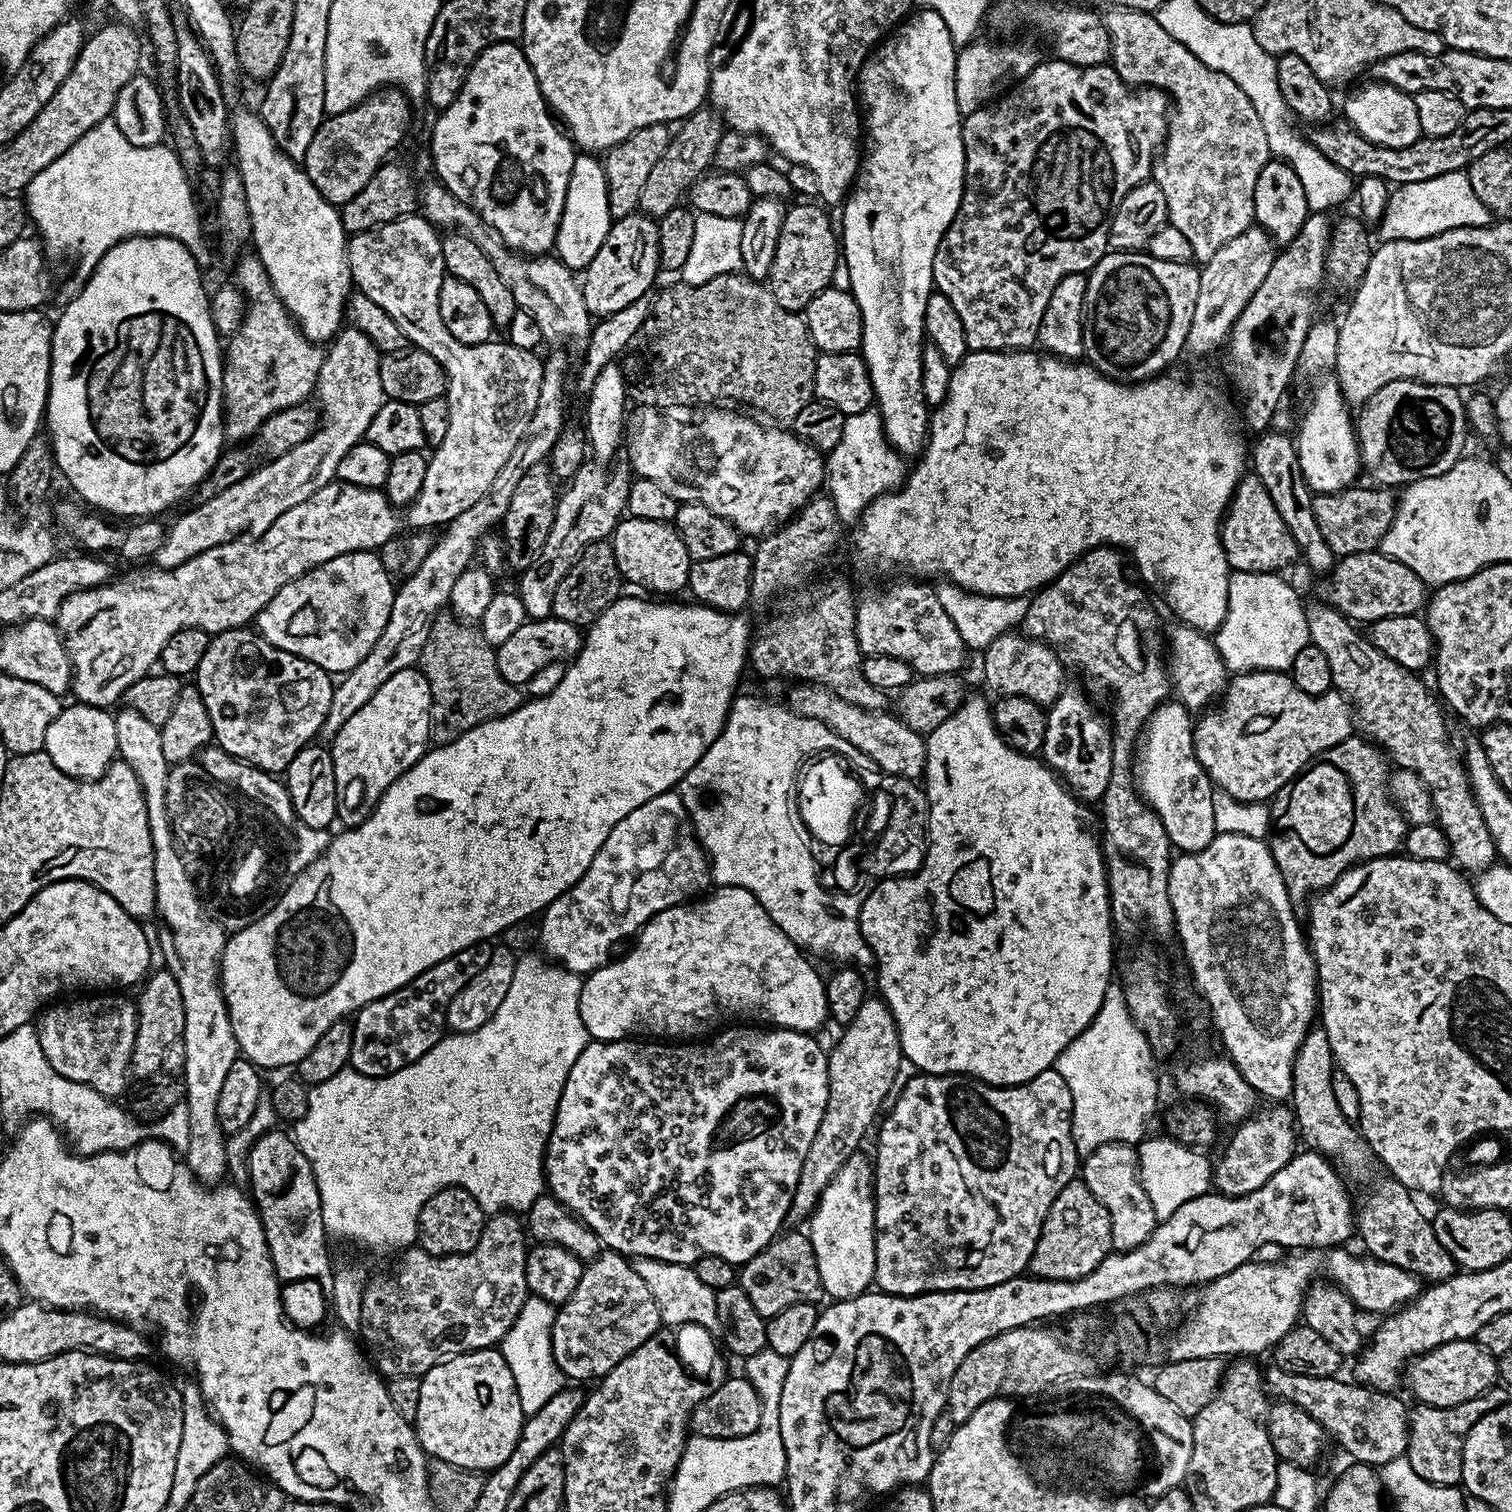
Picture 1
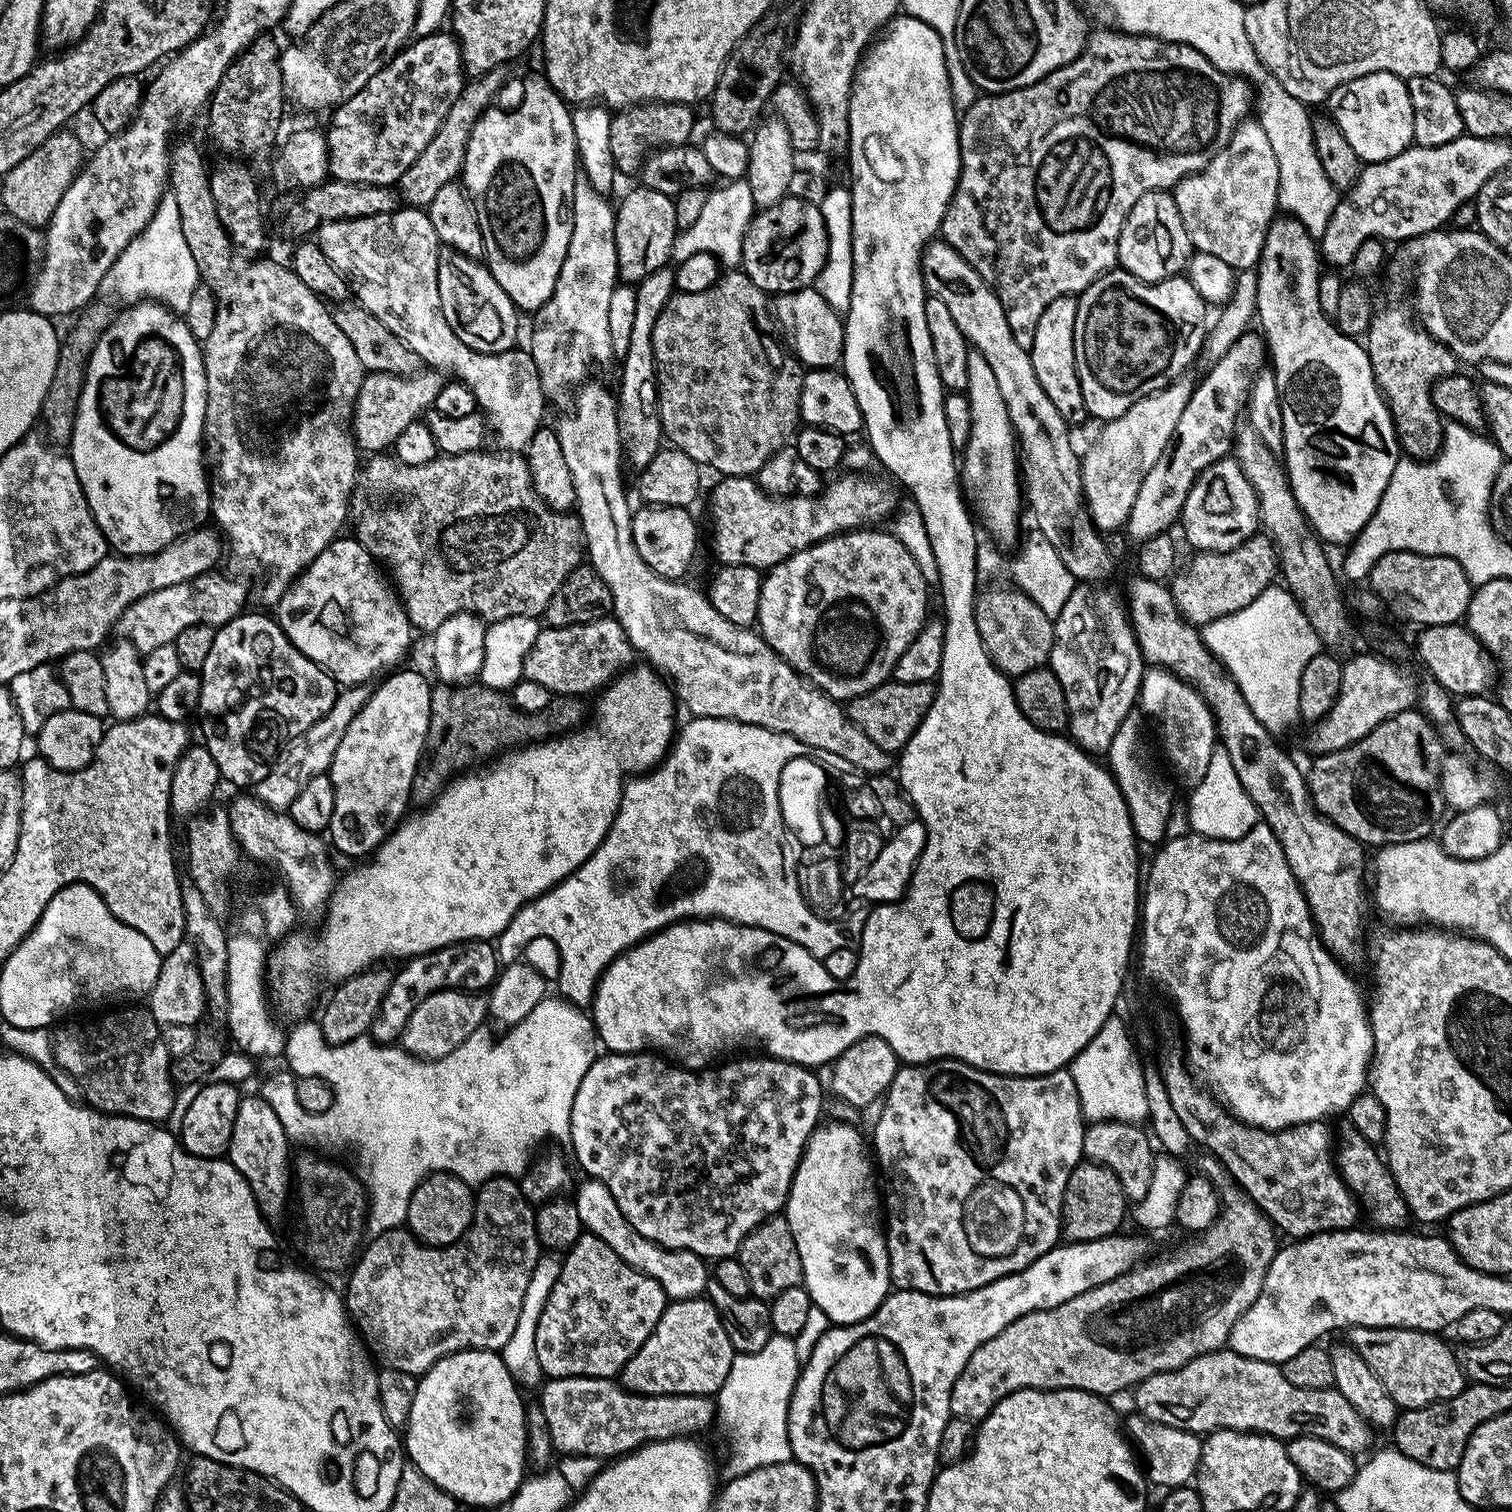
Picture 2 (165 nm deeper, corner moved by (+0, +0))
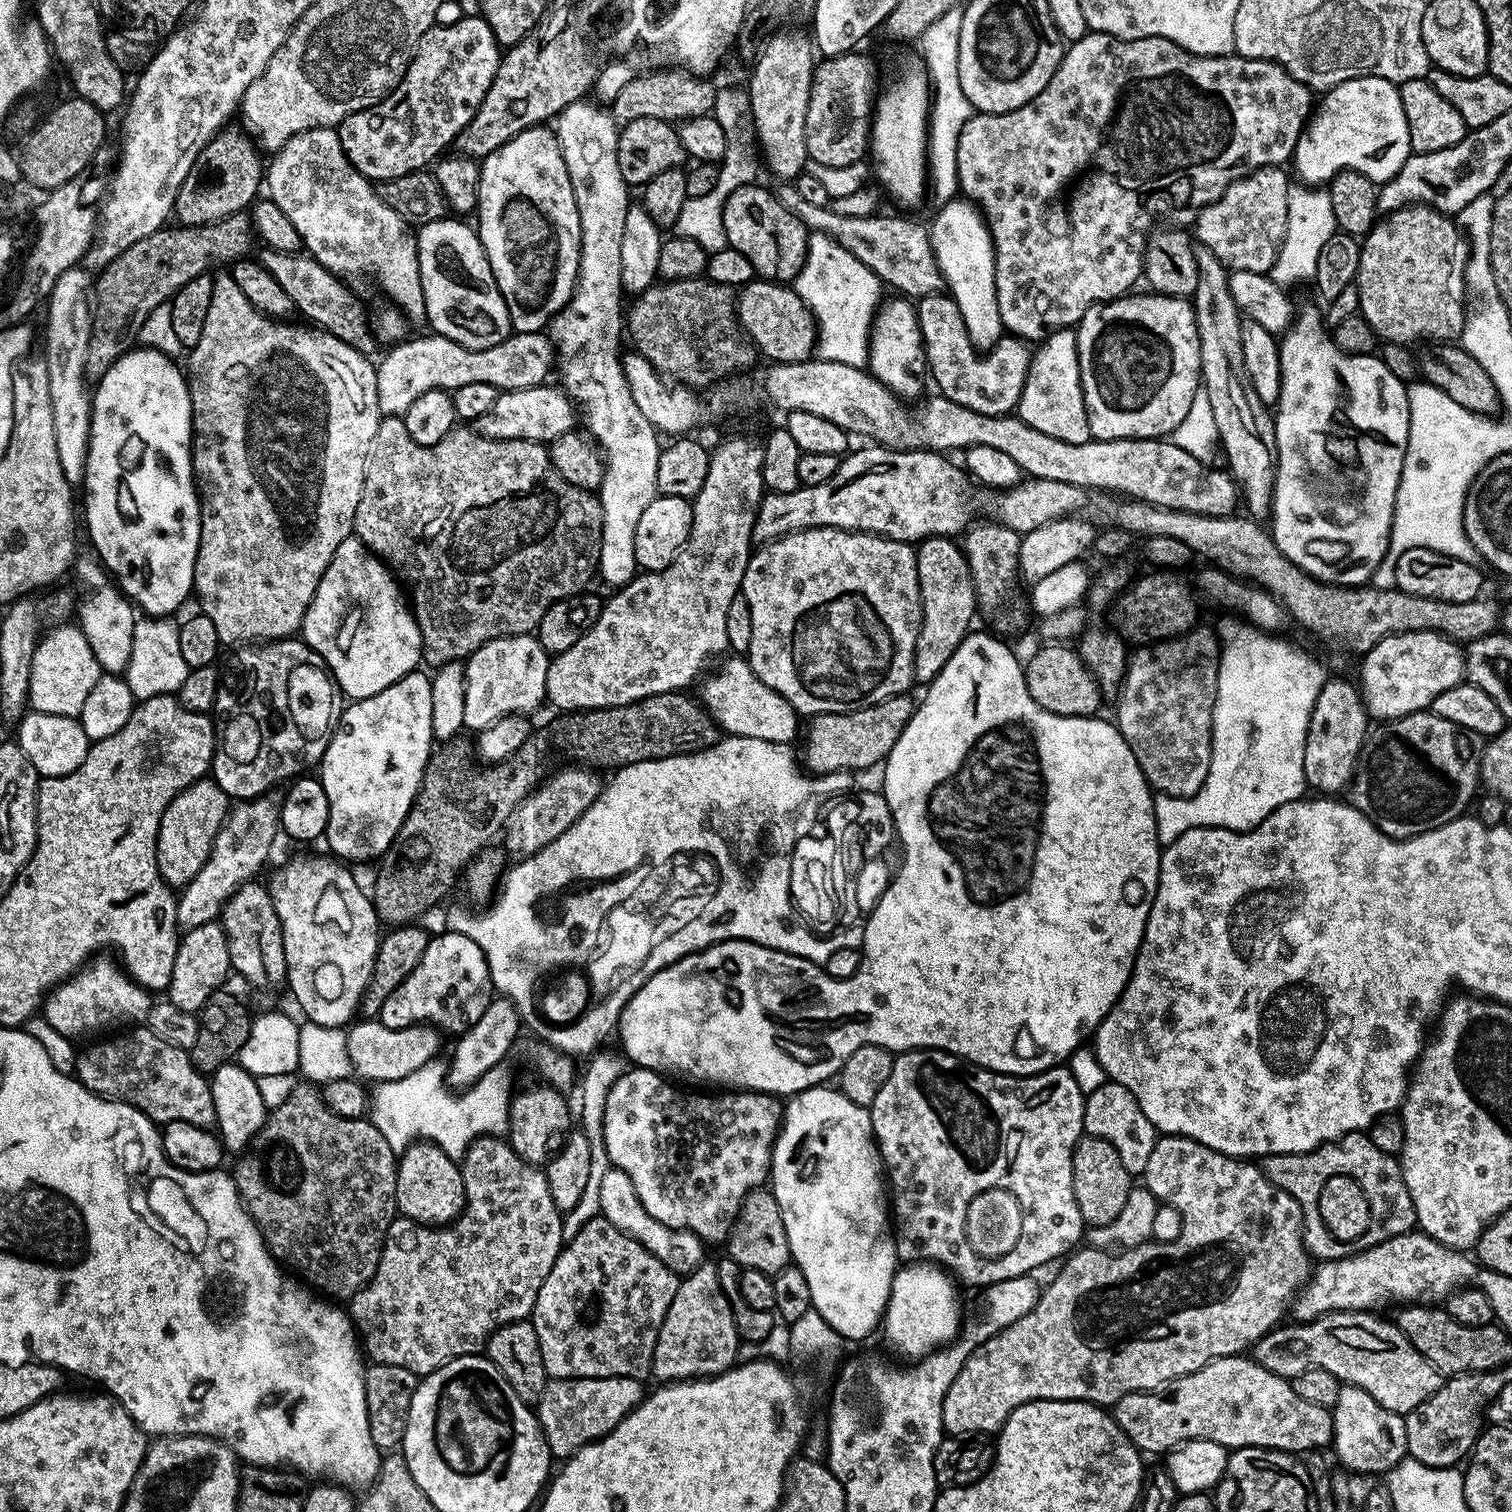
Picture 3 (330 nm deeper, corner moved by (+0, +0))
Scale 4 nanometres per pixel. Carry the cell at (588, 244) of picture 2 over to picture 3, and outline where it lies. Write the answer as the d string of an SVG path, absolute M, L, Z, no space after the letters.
M587 99L574 102L570 106L566 106L566 110L562 110L554 120L554 131L558 138L558 146L562 150L562 162L566 162L566 170L570 174L570 186L574 190L574 198L576 199L578 214L580 215L580 273L576 275L576 289L572 291L572 297L568 299L564 309L551 322L550 335L560 359L558 372L560 368L561 381L559 380L559 383L578 405L579 411L582 413L582 424L585 424L583 427L586 429L587 435L595 441L599 451L603 453L604 477L598 489L600 505L602 506L602 546L600 547L598 576L599 579L604 579L606 583L613 584L613 589L619 590L624 585L629 584L632 577L637 575L638 572L636 555L634 554L634 530L638 530L638 518L642 518L642 510L646 510L646 506L650 506L650 502L656 499L658 495L656 479L658 478L658 458L660 457L662 440L657 433L656 427L650 422L646 422L646 417L642 415L642 410L638 410L638 406L634 406L634 394L630 394L630 390L628 389L628 383L624 377L622 351L620 352L620 332L622 336L622 329L626 324L626 316L622 308L620 312L620 296L622 297L622 293L624 292L624 287L622 286L622 230L626 227L626 210L630 203L630 197L628 197L630 185L622 178L622 170L618 170L618 121L609 109L608 112L604 109L607 107L601 106L596 102L593 102L594 104L588 103Z

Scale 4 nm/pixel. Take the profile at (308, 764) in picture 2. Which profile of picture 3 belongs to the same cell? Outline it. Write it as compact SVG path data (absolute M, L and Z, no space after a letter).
M265 794L253 800L241 801L229 811L228 819L215 836L210 858L177 899L176 922L181 931L213 923L236 889L257 877L254 875L263 868L276 834L278 836L280 832L279 803L273 798L273 795Z

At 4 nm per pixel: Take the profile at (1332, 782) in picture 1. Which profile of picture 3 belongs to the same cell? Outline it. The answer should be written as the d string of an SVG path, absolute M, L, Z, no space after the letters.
M1430 710L1377 723L1364 737L1364 745L1356 760L1350 802L1363 816L1370 818L1378 830L1395 836L1397 840L1406 840L1426 830L1446 826L1446 822L1465 815L1469 811L1468 803L1477 799L1476 788L1481 787L1480 753L1484 745L1485 741L1478 733L1467 732L1454 722L1446 722L1446 718L1438 718Z

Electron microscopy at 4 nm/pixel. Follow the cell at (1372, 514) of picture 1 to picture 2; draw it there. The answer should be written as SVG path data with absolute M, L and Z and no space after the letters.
M1257 532L1250 539L1247 539L1242 546L1236 547L1233 551L1226 552L1202 552L1197 551L1196 557L1188 565L1181 567L1179 571L1171 577L1170 587L1172 598L1176 603L1176 608L1189 624L1203 628L1212 621L1216 621L1226 614L1236 613L1254 602L1259 594L1275 583L1279 573L1279 553L1272 543L1272 539L1267 533Z

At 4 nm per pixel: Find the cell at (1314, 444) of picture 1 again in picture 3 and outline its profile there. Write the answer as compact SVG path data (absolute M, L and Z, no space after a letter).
M1312 308L1299 309L1298 315L1289 325L1287 332L1279 337L1280 345L1280 400L1274 405L1274 419L1276 421L1276 481L1272 491L1272 510L1270 513L1270 531L1278 550L1286 554L1294 566L1308 572L1315 580L1324 584L1340 584L1344 588L1364 586L1371 581L1374 570L1384 560L1388 553L1388 535L1392 529L1392 515L1396 491L1400 485L1400 475L1404 465L1404 455L1410 434L1410 406L1408 405L1408 389L1405 381L1394 378L1390 370L1386 370L1379 355L1355 356L1338 350L1332 340L1325 321Z

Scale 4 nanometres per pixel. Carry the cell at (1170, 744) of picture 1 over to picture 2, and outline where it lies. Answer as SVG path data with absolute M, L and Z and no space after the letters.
M1130 715L1120 723L1118 734L1114 734L1114 742L1106 753L1106 764L1126 798L1137 841L1159 845L1165 839L1164 831L1172 816L1172 792L1154 773L1147 772L1140 761L1140 728L1136 719L1135 715Z

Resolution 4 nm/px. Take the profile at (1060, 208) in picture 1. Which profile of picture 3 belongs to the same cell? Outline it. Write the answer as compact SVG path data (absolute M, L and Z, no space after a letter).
M1089 30L1082 39L1067 45L1054 78L1050 78L1048 85L1030 102L1009 112L982 112L968 119L966 126L962 126L962 134L958 134L958 182L960 192L983 213L992 235L996 255L994 282L998 310L1005 329L1011 335L1025 342L1039 342L1049 330L1079 325L1092 304L1118 300L1121 296L1131 293L1135 289L1132 287L1135 286L1136 279L1139 281L1144 271L1144 244L1141 243L1139 232L1151 233L1156 216L1169 212L1173 225L1191 225L1197 214L1206 205L1222 198L1224 191L1234 181L1249 176L1258 168L1284 166L1291 161L1298 138L1306 127L1306 121L1313 115L1314 93L1302 82L1295 80L1279 64L1265 63L1264 72L1252 72L1249 76L1244 76L1244 67L1245 61L1235 54L1195 56L1193 52L1187 52L1182 46L1166 38L1155 36L1120 40L1105 32Z

